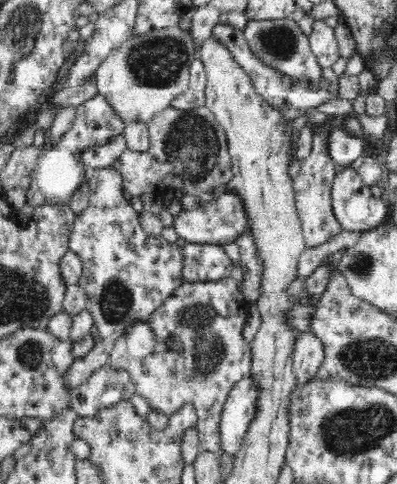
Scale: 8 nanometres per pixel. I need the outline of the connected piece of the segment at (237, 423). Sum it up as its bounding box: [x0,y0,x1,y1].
[220,377,255,457]

